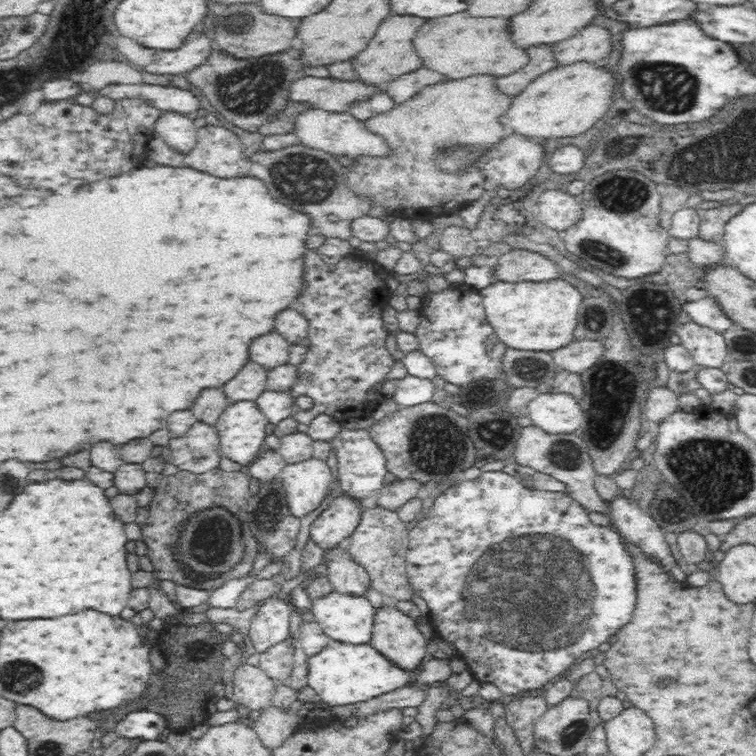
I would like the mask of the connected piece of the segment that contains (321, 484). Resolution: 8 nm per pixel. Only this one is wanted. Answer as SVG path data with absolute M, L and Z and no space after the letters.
M309 460L287 464L278 478L286 490L286 501L290 512L301 519L314 512L328 494L332 483L332 470L324 460Z

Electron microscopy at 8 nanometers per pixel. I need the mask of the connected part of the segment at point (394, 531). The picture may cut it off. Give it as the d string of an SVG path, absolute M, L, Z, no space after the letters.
M381 507L363 509L359 525L345 543L347 551L370 575L371 585L388 596L402 596L404 600L404 540L408 530L399 516Z

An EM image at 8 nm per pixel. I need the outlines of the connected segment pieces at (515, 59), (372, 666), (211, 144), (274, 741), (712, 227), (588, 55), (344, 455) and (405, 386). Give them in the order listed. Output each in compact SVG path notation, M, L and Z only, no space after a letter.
M463 11L456 16L426 20L414 33L413 45L423 67L442 74L448 80L480 74L497 79L528 64L525 51L510 44L510 40L506 18L468 18Z
M330 639L318 654L308 658L308 684L329 707L366 702L413 684L413 677L411 671L394 664L370 643L352 644Z
M223 126L197 128L196 146L184 155L184 166L218 178L240 176L243 146L234 133Z
M272 704L261 709L260 716L251 722L251 727L269 749L279 747L294 732L294 728L301 725L298 712L290 708L282 710Z
M710 204L697 208L700 215L699 236L703 239L721 242L725 224L743 208L742 204Z
M590 24L572 38L551 45L555 67L569 67L576 63L598 62L610 52L608 32L602 26Z
M341 428L338 436L330 442L338 460L340 492L362 501L369 498L373 491L383 487L384 478L388 472L386 456L374 442L370 428L356 428L356 430Z
M406 375L398 379L396 390L391 397L401 407L416 406L428 402L432 398L435 389L430 379L418 378Z

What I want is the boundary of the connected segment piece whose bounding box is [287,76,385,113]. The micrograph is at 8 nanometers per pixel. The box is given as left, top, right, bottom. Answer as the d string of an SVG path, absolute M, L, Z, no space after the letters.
M304 77L295 80L288 90L287 100L306 102L310 109L328 112L345 112L346 105L356 99L365 99L372 94L384 93L385 88L374 89L355 80L332 80Z

